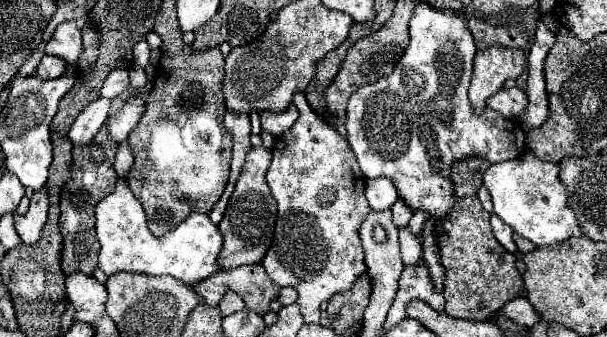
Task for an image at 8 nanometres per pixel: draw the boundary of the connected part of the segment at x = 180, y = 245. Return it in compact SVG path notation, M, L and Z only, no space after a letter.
M118 179L116 189L96 205L95 228L100 241L98 267L106 275L118 271L172 275L182 279L186 285L194 285L220 271L218 255L222 249L222 235L206 213L190 213L182 225L164 237L154 237L146 225L144 209L136 207L136 197L130 193L126 179Z

